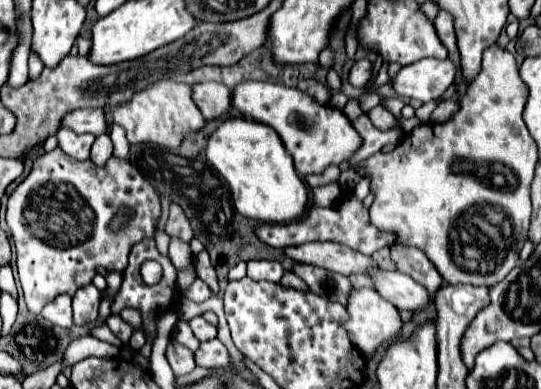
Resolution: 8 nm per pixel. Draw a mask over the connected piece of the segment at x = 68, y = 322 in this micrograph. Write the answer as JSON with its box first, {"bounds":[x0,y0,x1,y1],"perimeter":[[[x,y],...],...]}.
{"bounds":[42,296,72,328],"perimeter":[[[58,296],[54,298],[50,304],[44,306],[42,316],[46,320],[50,320],[56,326],[62,328],[70,328],[72,326],[72,306],[70,306],[70,296]]]}

